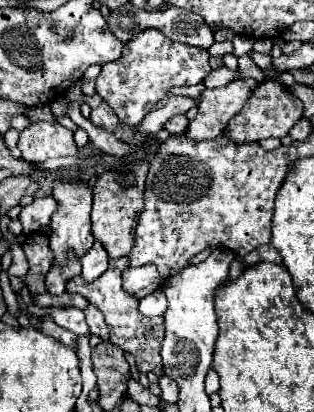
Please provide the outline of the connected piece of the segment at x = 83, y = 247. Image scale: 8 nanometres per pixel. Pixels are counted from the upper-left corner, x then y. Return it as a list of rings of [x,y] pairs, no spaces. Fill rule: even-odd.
[[[54,182],[52,198],[58,200],[58,210],[50,222],[50,250],[54,252],[54,264],[66,264],[66,256],[74,252],[82,258],[90,244],[94,244],[94,236],[90,232],[90,208],[92,208],[92,188],[82,182]]]

